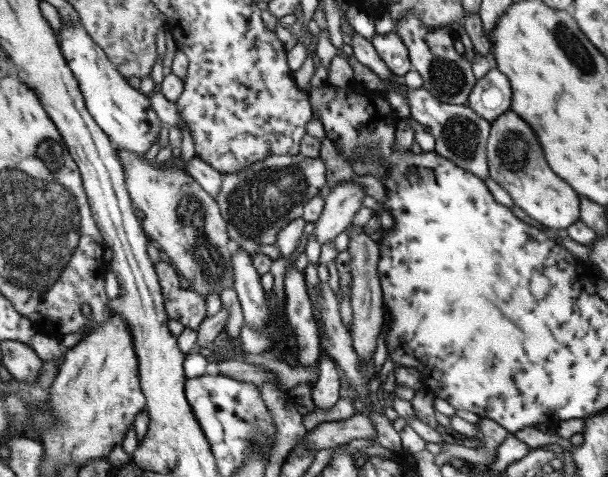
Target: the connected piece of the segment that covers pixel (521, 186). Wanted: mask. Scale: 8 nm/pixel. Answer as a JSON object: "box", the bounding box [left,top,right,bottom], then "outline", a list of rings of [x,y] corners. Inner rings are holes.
{"box":[486,109,580,230],"outline":[[[508,109],[492,122],[486,144],[490,178],[500,185],[528,216],[546,227],[562,230],[580,220],[580,195],[552,171],[539,135],[518,113]]]}

